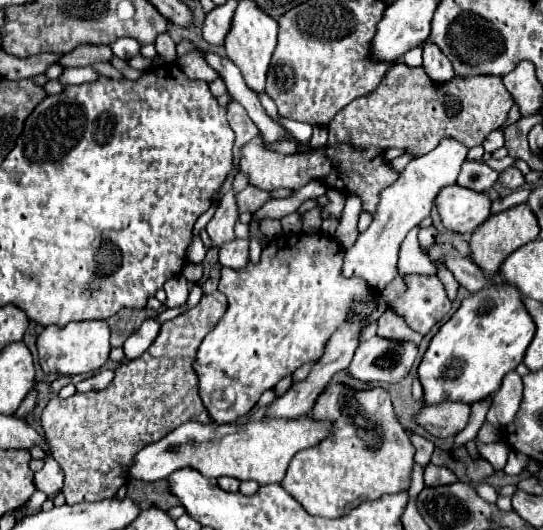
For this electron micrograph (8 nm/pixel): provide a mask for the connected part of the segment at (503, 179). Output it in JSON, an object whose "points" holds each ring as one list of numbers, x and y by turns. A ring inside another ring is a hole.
{"points":[[511,166,511,168,503,170,503,172,499,172,499,184,505,186,505,188,511,188,511,190,517,190,517,188,521,188,525,184,525,178,515,166]]}

